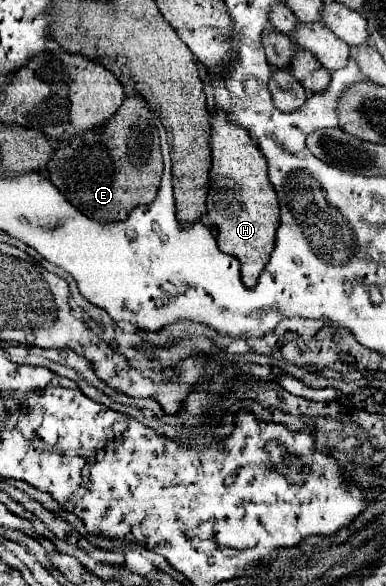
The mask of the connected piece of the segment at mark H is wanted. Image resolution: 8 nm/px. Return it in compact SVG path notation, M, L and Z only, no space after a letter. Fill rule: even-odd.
M216 111L210 115L212 119L212 169L210 169L210 189L208 189L208 225L212 235L218 241L218 247L222 253L234 255L240 261L240 273L242 273L242 283L246 287L254 287L258 283L260 273L264 271L270 253L274 251L274 241L276 241L276 229L280 225L280 207L276 199L276 191L268 181L268 163L260 149L252 143L250 135L246 129L238 125L230 125L226 115Z

